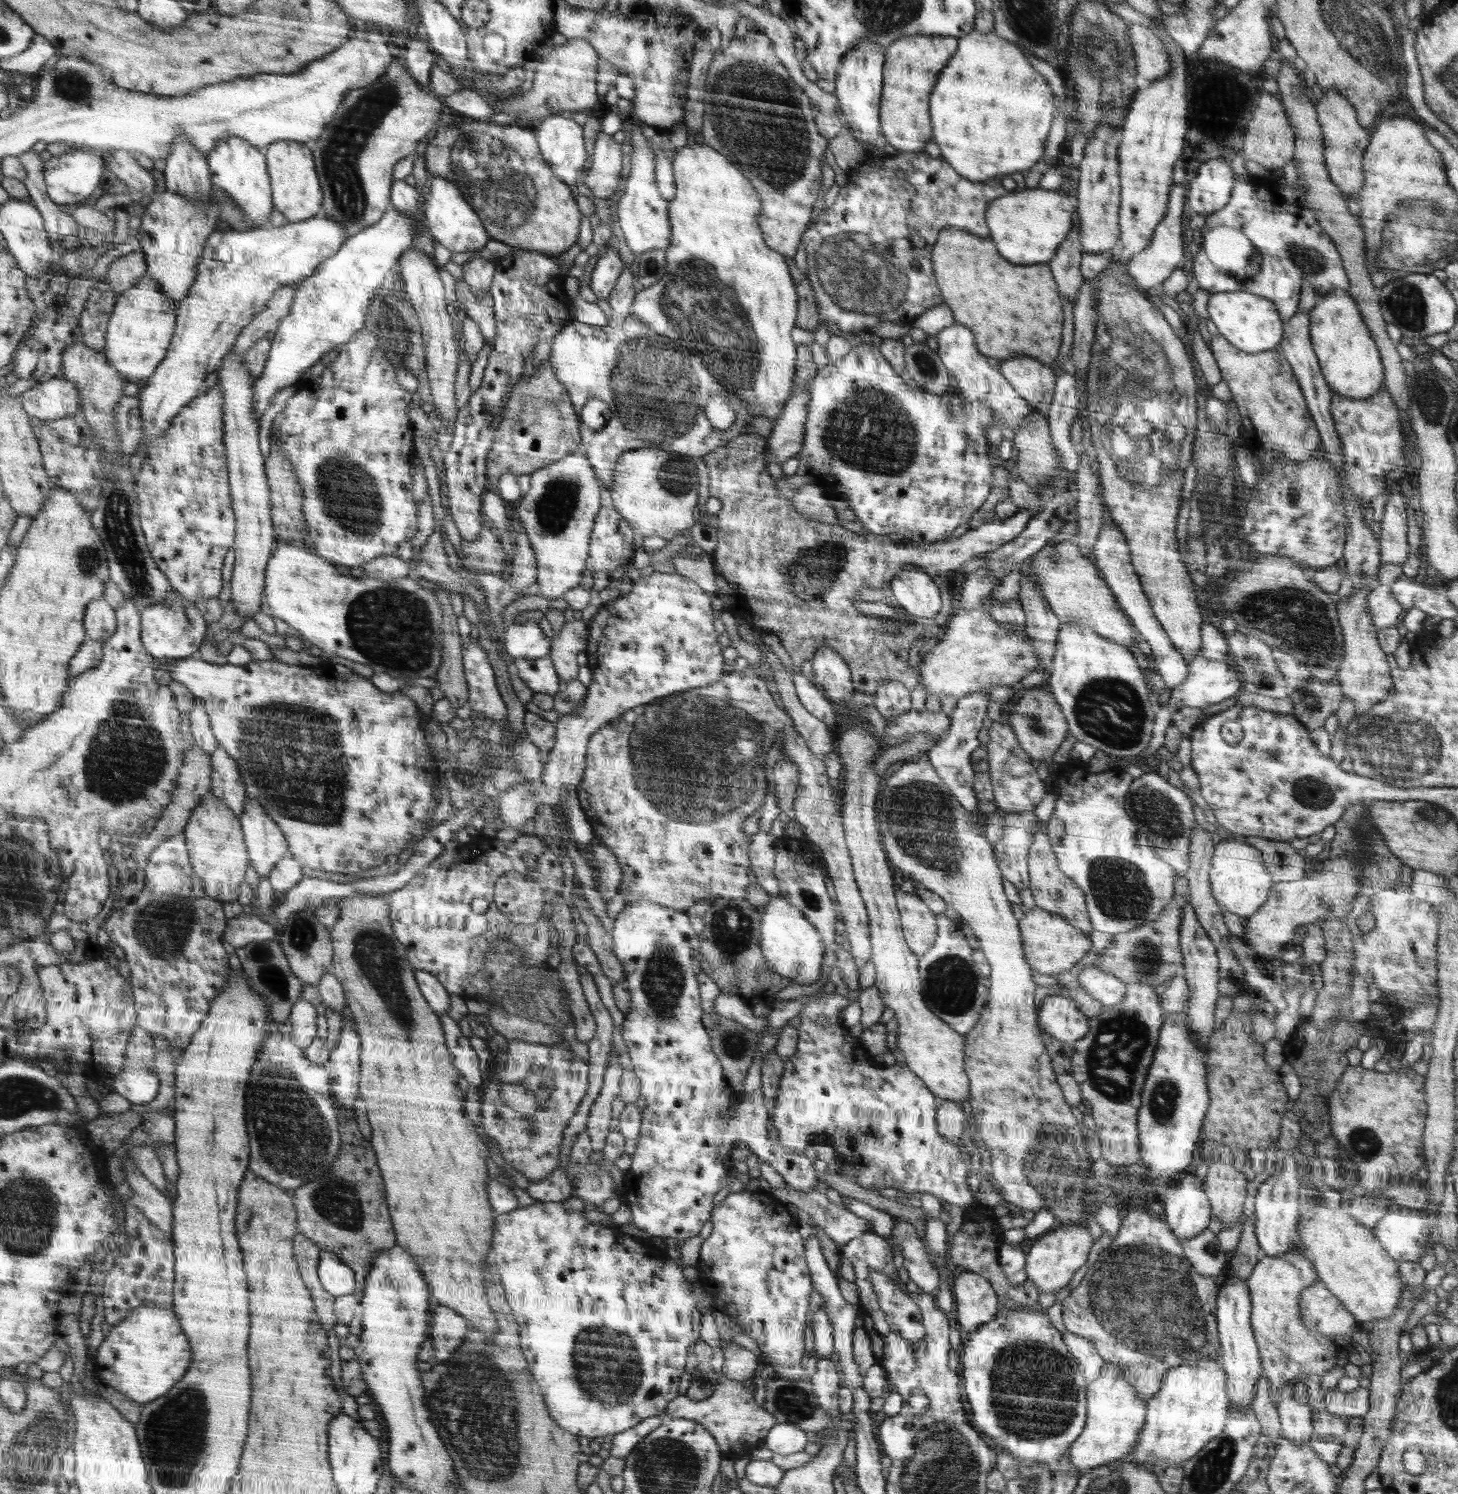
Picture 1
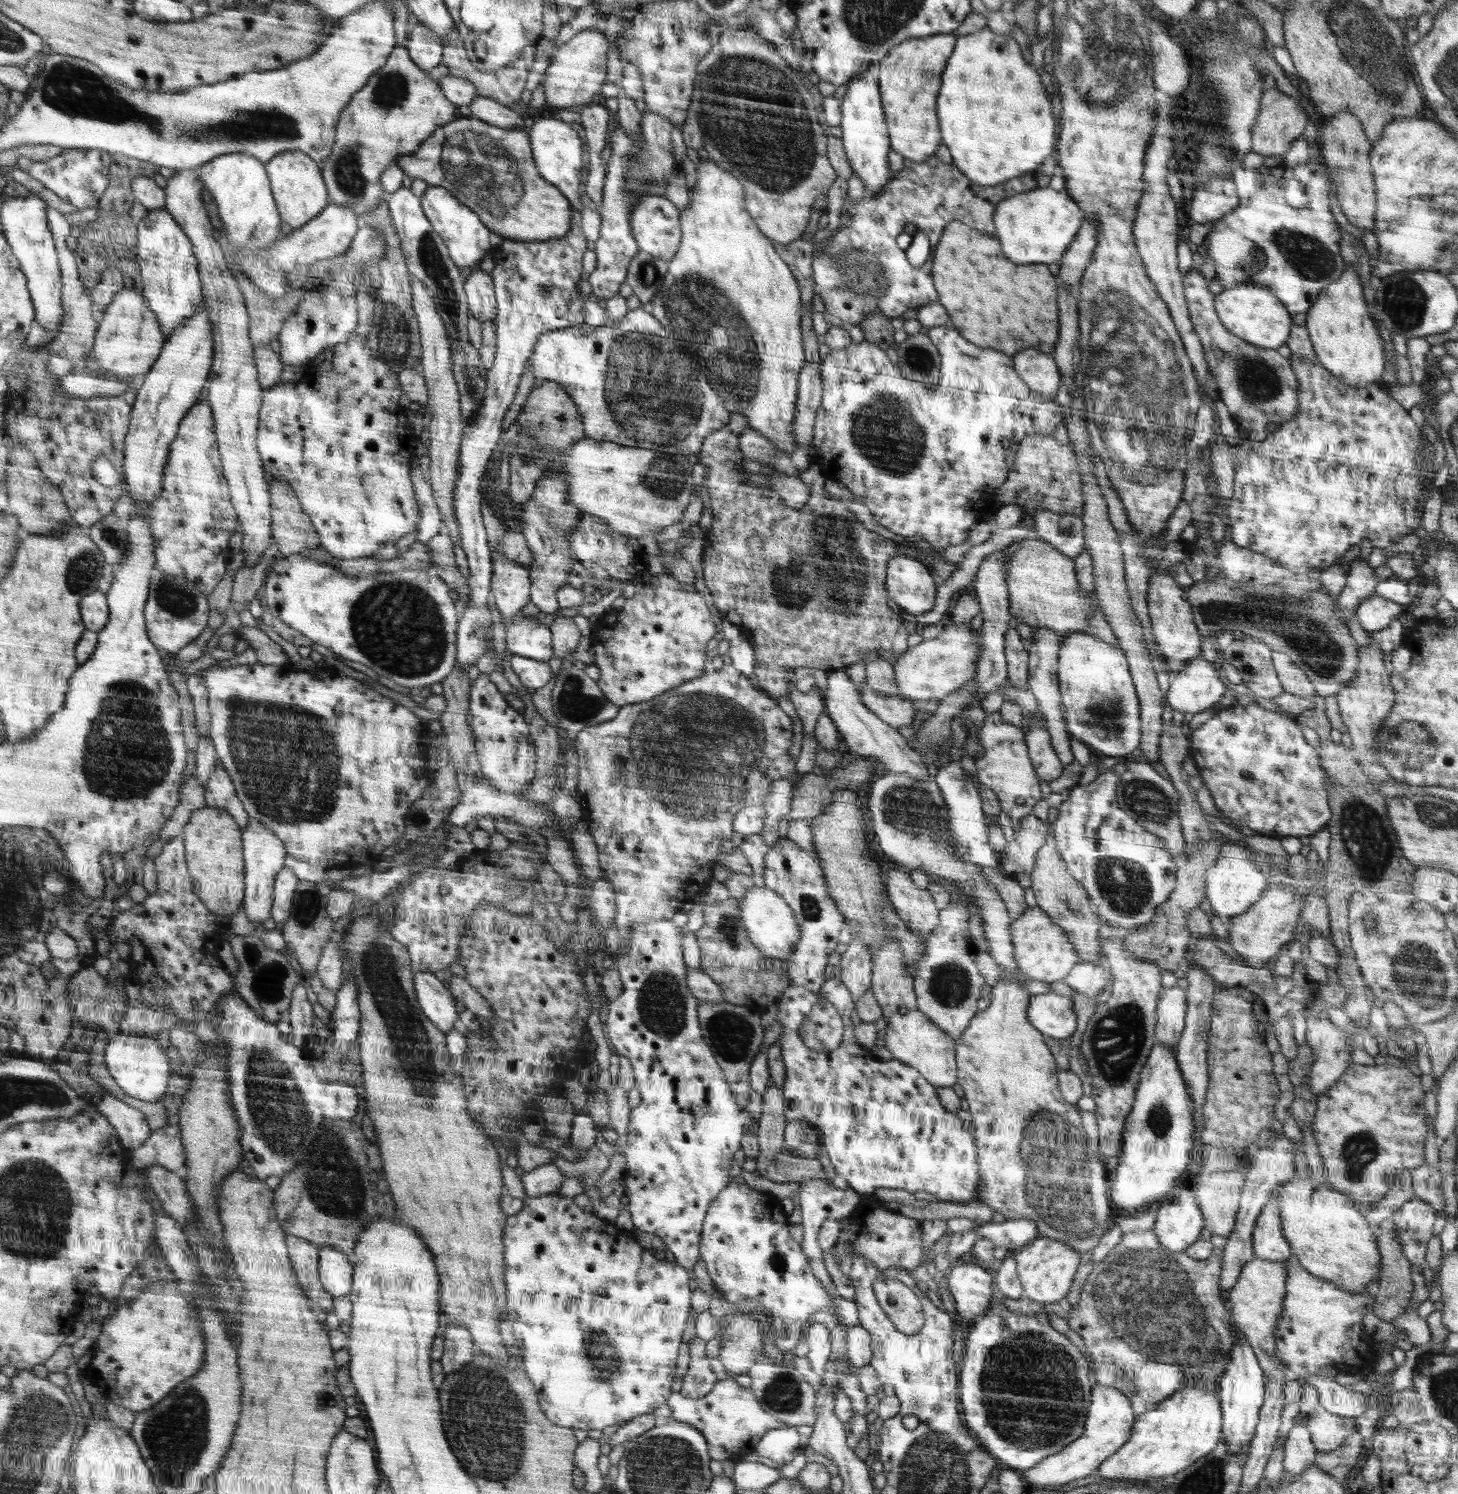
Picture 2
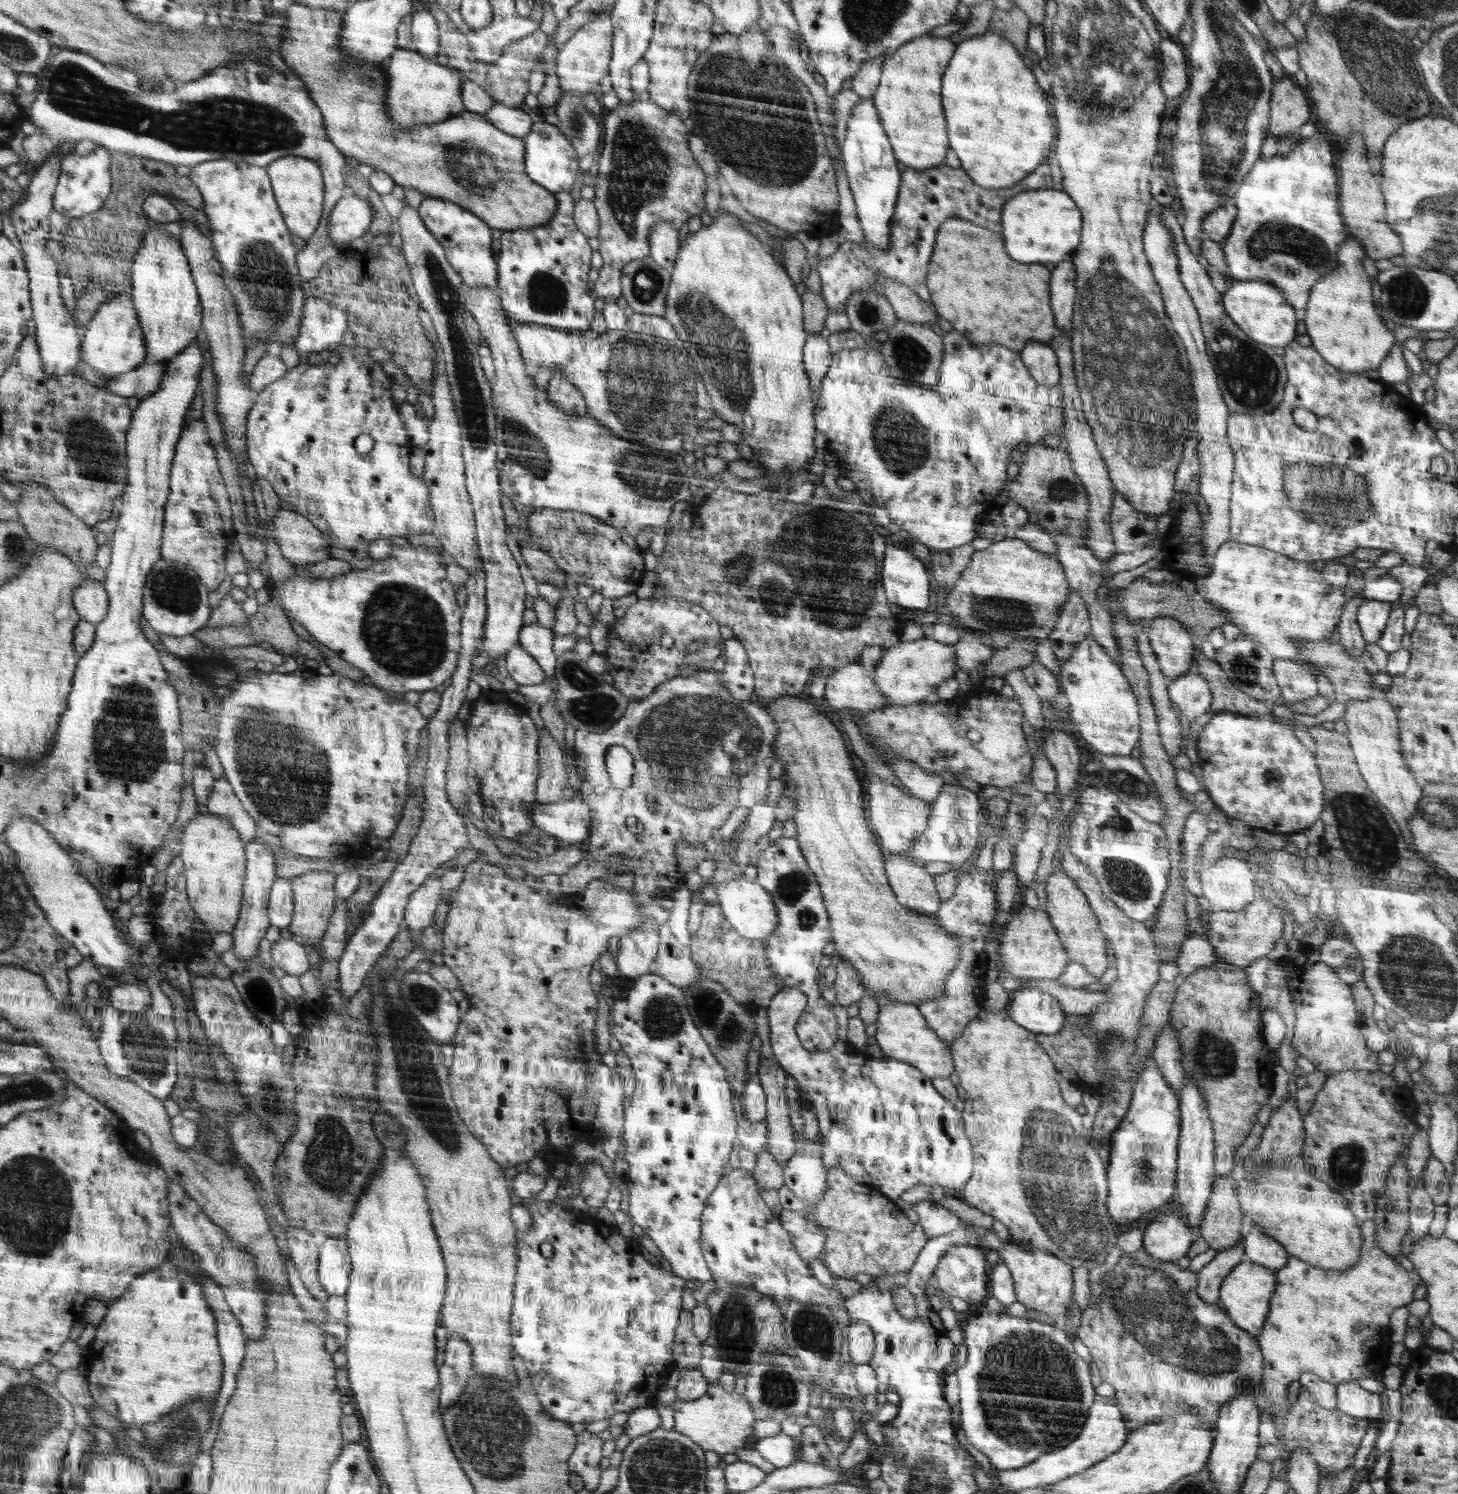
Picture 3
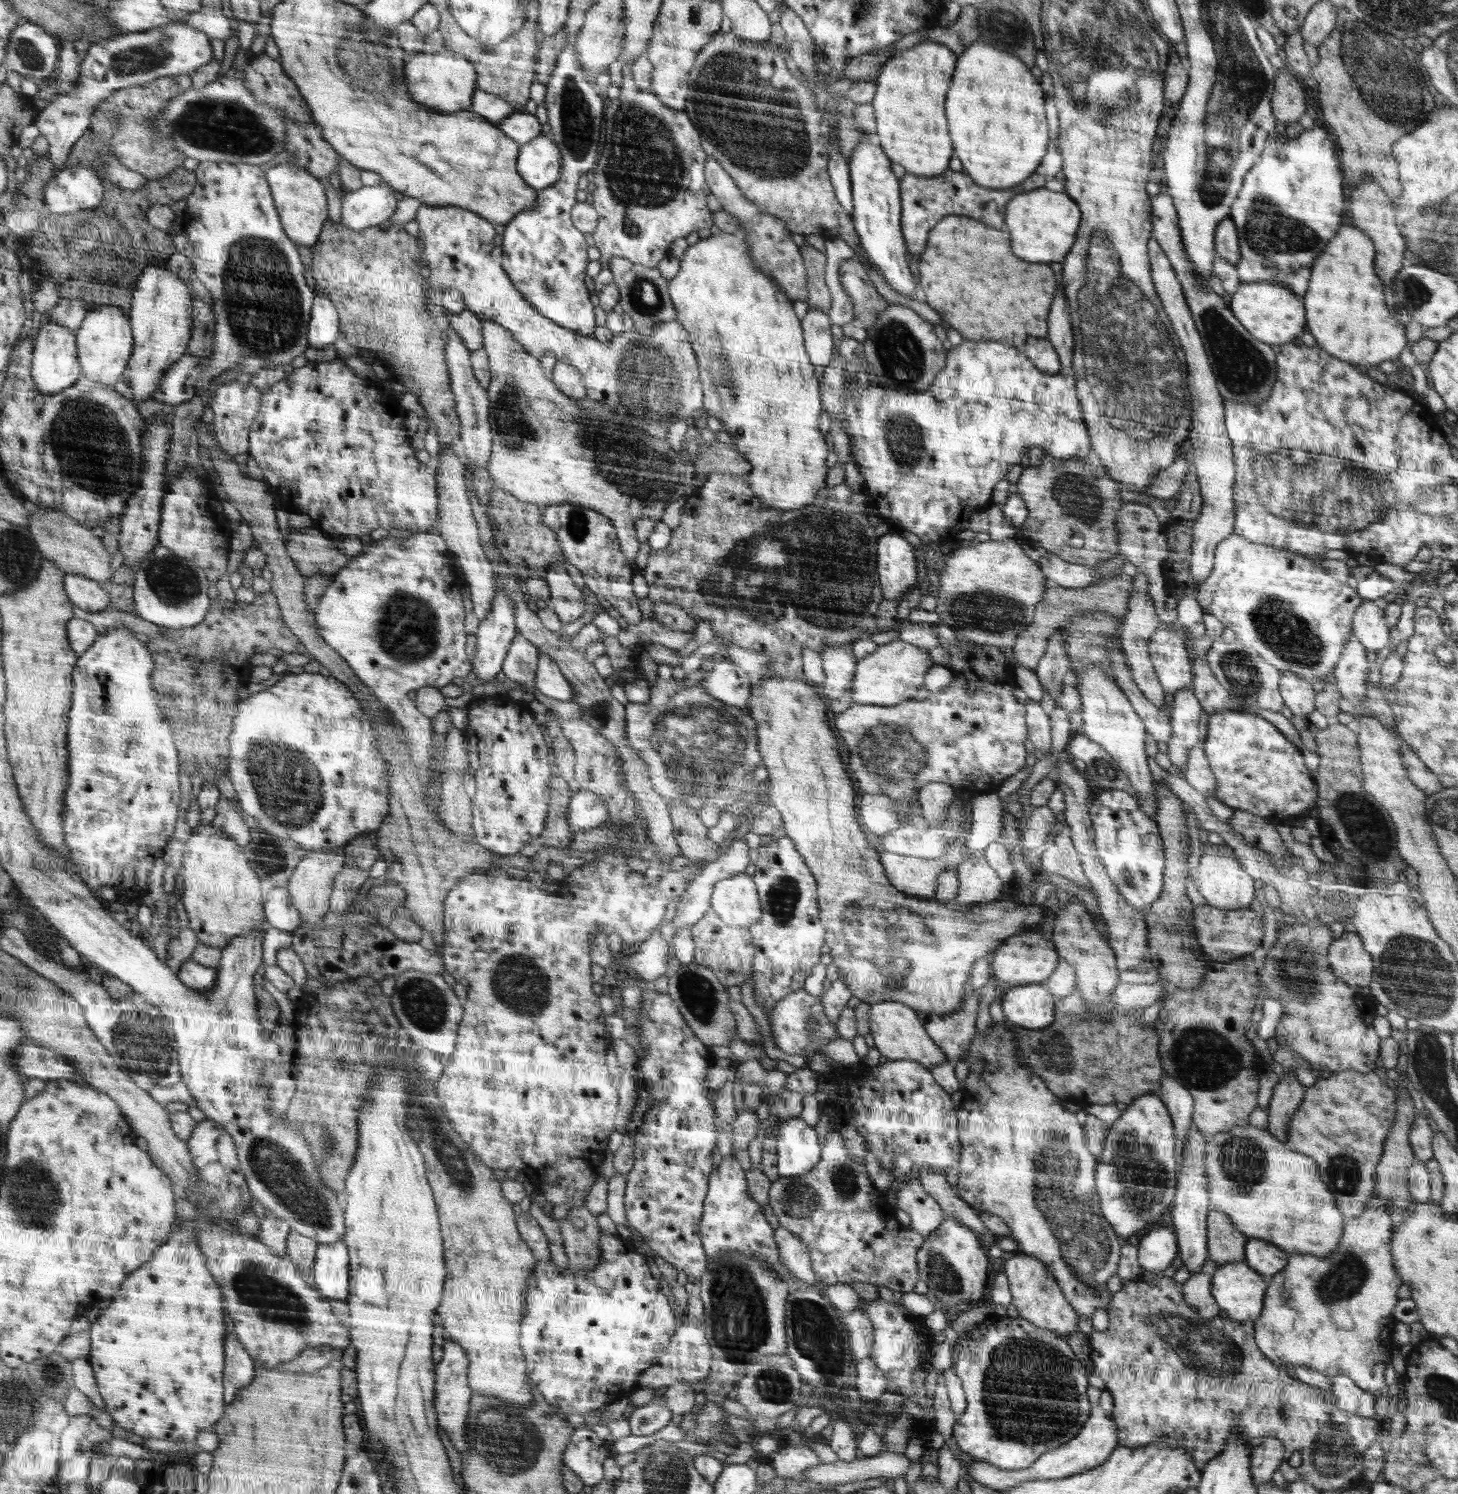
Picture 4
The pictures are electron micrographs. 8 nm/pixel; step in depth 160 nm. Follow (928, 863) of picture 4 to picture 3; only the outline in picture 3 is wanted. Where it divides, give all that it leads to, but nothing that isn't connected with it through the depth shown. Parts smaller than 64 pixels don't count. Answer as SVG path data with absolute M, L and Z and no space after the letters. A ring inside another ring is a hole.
M891 854L887 860L888 880L900 905L924 914L937 915L941 901L935 888L934 876L925 869L925 863L914 861L906 854Z

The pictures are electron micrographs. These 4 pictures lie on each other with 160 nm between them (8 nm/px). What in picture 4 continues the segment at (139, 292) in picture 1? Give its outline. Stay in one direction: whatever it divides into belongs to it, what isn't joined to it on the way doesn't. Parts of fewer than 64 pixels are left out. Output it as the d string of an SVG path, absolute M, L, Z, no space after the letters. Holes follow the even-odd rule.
M114 307L90 310L84 325L76 333L84 376L104 384L118 383L134 351L134 333L126 310Z

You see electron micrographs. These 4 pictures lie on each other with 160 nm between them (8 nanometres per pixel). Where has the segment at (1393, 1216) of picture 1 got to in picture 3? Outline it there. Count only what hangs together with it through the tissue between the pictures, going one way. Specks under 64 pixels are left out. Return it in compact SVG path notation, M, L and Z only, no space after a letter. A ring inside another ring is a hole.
M1419 1183L1409 1194L1409 1234L1413 1242L1422 1241L1429 1234L1435 1207L1423 1184Z

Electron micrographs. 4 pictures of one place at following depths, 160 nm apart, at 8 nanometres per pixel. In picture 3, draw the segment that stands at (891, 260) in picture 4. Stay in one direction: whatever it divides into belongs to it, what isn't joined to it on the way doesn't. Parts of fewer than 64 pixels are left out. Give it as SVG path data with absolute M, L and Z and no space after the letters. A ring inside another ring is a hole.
M872 98L858 101L847 120L847 132L842 142L841 157L856 203L858 220L866 240L882 250L892 244L891 223L894 218L900 184L900 170L890 148L890 138L878 118L878 109Z

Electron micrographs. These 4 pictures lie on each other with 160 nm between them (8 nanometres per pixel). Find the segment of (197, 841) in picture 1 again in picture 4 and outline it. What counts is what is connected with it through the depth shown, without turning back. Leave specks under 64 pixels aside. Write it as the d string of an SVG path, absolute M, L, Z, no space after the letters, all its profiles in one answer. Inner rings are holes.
M212 825L196 827L183 846L182 869L183 876L182 903L188 918L189 927L195 932L200 944L224 948L234 938L248 934L266 932L266 916L262 914L264 898L260 894L259 875L254 871L250 859L244 852L243 847L236 843L228 834L218 832Z

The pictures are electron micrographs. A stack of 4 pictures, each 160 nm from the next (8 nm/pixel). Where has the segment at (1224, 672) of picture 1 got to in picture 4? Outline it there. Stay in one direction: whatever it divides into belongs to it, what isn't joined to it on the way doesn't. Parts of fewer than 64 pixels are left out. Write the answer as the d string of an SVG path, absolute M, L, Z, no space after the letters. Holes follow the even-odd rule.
M1184 687L1174 694L1171 718L1171 740L1167 742L1168 758L1182 774L1188 769L1188 756L1199 746L1198 721L1202 707L1192 687Z

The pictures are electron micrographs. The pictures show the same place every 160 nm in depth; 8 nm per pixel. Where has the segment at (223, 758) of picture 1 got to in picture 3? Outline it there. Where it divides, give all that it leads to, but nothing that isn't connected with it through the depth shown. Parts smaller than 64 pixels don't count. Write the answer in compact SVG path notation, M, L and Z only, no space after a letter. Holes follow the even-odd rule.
M225 778L215 780L212 794L205 806L208 813L230 821L243 838L244 844L254 842L258 838L258 823L243 807L242 802L235 796L230 782Z

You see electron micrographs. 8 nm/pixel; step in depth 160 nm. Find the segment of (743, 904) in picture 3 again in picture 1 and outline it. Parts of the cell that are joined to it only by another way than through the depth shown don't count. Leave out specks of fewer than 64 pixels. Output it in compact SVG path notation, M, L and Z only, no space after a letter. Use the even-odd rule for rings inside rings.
M770 896L766 907L762 907L760 948L774 973L794 984L812 984L820 978L825 944L823 936L798 908L782 896Z

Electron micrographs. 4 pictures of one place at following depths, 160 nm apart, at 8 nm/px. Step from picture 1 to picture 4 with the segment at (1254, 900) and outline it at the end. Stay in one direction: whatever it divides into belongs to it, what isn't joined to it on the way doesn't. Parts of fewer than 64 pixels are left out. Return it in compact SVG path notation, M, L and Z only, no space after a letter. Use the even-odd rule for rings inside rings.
M1199 854L1199 864L1190 868L1189 876L1194 881L1198 892L1207 900L1208 905L1221 910L1238 910L1247 908L1256 899L1254 879L1247 873L1237 858L1227 854Z

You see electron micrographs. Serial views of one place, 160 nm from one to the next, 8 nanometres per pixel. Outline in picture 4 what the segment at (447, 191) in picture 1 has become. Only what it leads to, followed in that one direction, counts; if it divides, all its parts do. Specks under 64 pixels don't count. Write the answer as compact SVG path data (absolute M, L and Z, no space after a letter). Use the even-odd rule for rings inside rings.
M422 205L415 218L418 222L419 239L424 241L424 258L431 276L428 277L430 286L436 290L442 288L458 288L468 310L472 310L483 322L495 321L503 328L513 332L519 344L531 356L543 358L548 353L555 354L559 362L567 363L578 369L583 376L583 383L587 387L587 397L600 404L614 408L620 417L628 420L628 425L644 428L646 432L652 430L652 436L660 440L669 439L668 431L675 425L674 420L689 420L689 415L699 408L703 409L704 384L700 375L699 358L692 346L690 333L684 329L683 322L670 320L656 324L651 335L644 335L634 329L630 332L621 332L613 335L608 344L602 344L593 336L586 336L572 329L560 327L556 322L544 317L524 298L517 286L508 277L507 271L492 262L490 250L494 248L496 228L494 223L481 217L471 209L456 205L432 206Z

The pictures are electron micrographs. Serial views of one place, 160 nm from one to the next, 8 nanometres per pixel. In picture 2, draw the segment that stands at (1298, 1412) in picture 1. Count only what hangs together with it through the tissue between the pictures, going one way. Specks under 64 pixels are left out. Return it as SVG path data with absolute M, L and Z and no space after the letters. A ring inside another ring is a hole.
M1296 1421L1289 1430L1283 1449L1283 1467L1289 1475L1297 1477L1306 1467L1315 1462L1317 1453L1315 1444L1311 1441L1307 1426L1300 1421Z

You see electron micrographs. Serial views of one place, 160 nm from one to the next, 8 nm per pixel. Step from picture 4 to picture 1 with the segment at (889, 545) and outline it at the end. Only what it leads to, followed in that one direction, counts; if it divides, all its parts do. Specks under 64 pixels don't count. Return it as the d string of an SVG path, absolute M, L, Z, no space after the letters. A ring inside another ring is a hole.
M914 566L904 567L892 579L890 588L900 606L908 614L922 618L935 618L940 610L940 590L926 574Z

